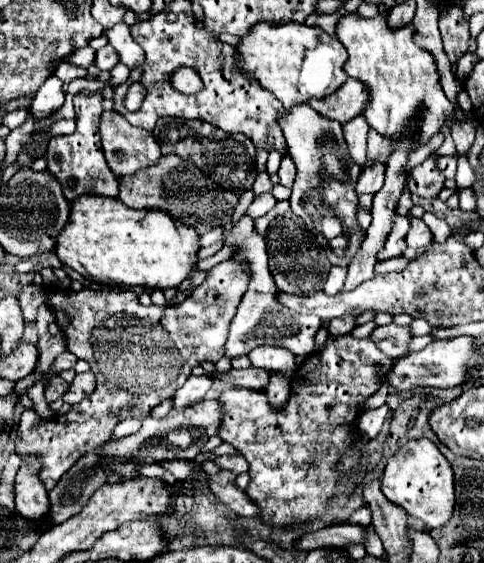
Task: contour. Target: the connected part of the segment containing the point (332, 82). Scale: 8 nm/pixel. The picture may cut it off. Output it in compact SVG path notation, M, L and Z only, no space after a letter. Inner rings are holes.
M299 22L285 24L255 24L237 44L237 70L247 80L257 80L265 90L273 92L289 110L299 104L307 104L311 98L327 98L347 80L343 70L347 62L347 50L343 44L325 34L319 26L307 26Z

